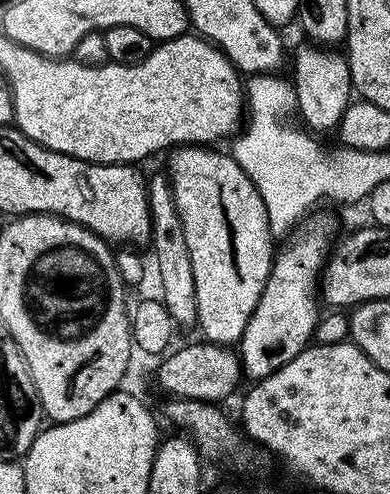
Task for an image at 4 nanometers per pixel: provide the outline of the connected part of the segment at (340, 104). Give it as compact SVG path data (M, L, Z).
M303 43L295 53L295 85L293 81L293 101L299 104L302 124L315 135L330 125L331 128L338 126L352 100L353 86L346 56L331 47Z

